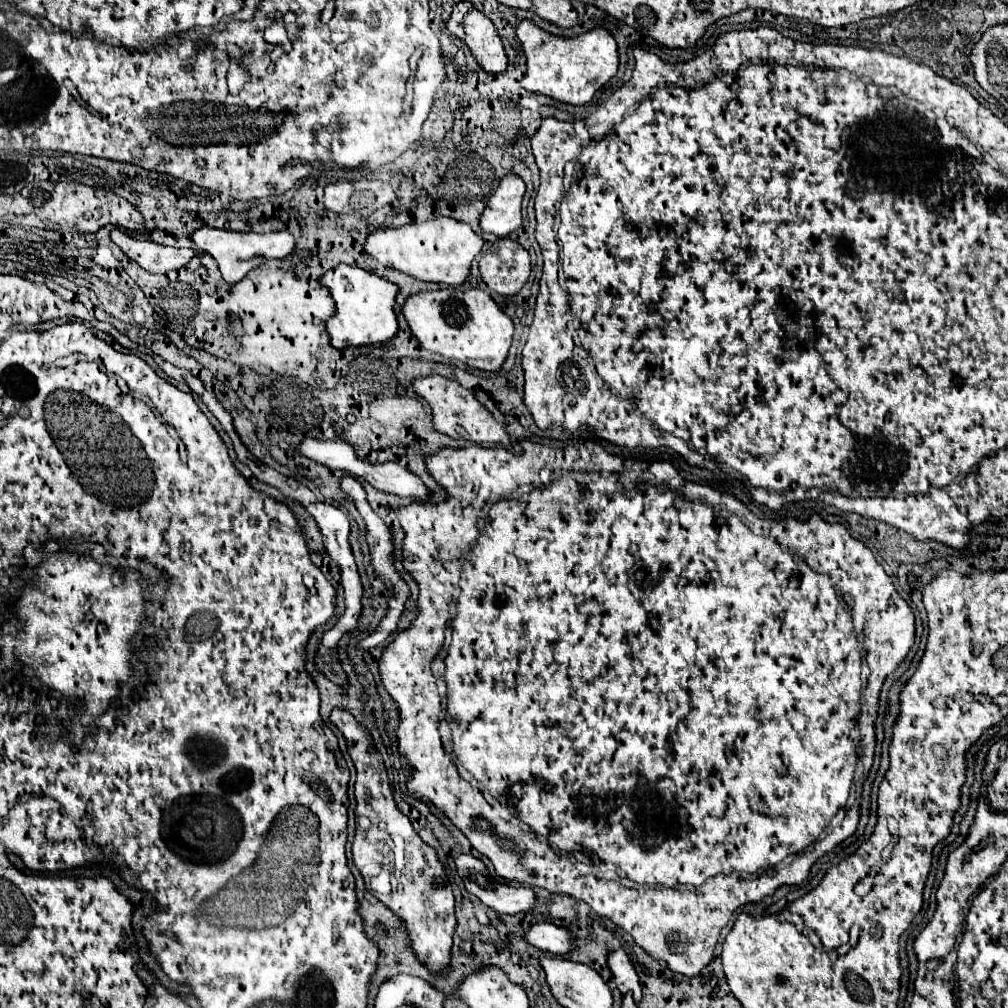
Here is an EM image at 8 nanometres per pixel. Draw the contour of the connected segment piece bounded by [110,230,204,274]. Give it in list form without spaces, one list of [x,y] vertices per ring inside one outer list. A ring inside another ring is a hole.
[[[112,230],[110,236],[112,236],[112,242],[116,242],[126,256],[136,260],[150,274],[168,274],[172,270],[186,266],[194,256],[204,254],[196,248],[186,250],[186,248],[160,246],[160,244],[150,242],[150,240],[134,238],[122,230]]]

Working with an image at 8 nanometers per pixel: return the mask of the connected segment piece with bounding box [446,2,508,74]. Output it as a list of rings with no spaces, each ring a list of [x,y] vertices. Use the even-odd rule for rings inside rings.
[[[458,2],[446,22],[446,28],[468,44],[486,72],[496,74],[508,68],[508,56],[500,44],[500,36],[496,36],[496,26],[492,26],[492,20],[474,8],[474,4]]]

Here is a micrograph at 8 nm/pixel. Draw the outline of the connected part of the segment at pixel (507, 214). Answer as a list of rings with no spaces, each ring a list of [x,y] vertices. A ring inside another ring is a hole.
[[[506,174],[496,192],[490,196],[482,216],[480,216],[480,228],[484,232],[496,234],[498,238],[504,238],[518,230],[522,226],[522,212],[520,204],[526,192],[526,184],[516,174]]]

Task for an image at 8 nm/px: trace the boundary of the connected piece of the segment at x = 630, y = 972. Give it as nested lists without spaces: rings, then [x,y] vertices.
[[[616,950],[608,956],[608,966],[614,974],[614,982],[618,986],[618,990],[622,994],[626,992],[632,992],[634,994],[634,1000],[638,1002],[640,996],[642,996],[642,990],[640,990],[640,984],[638,984],[638,974],[634,970],[634,966],[630,964],[628,956],[624,950]]]

